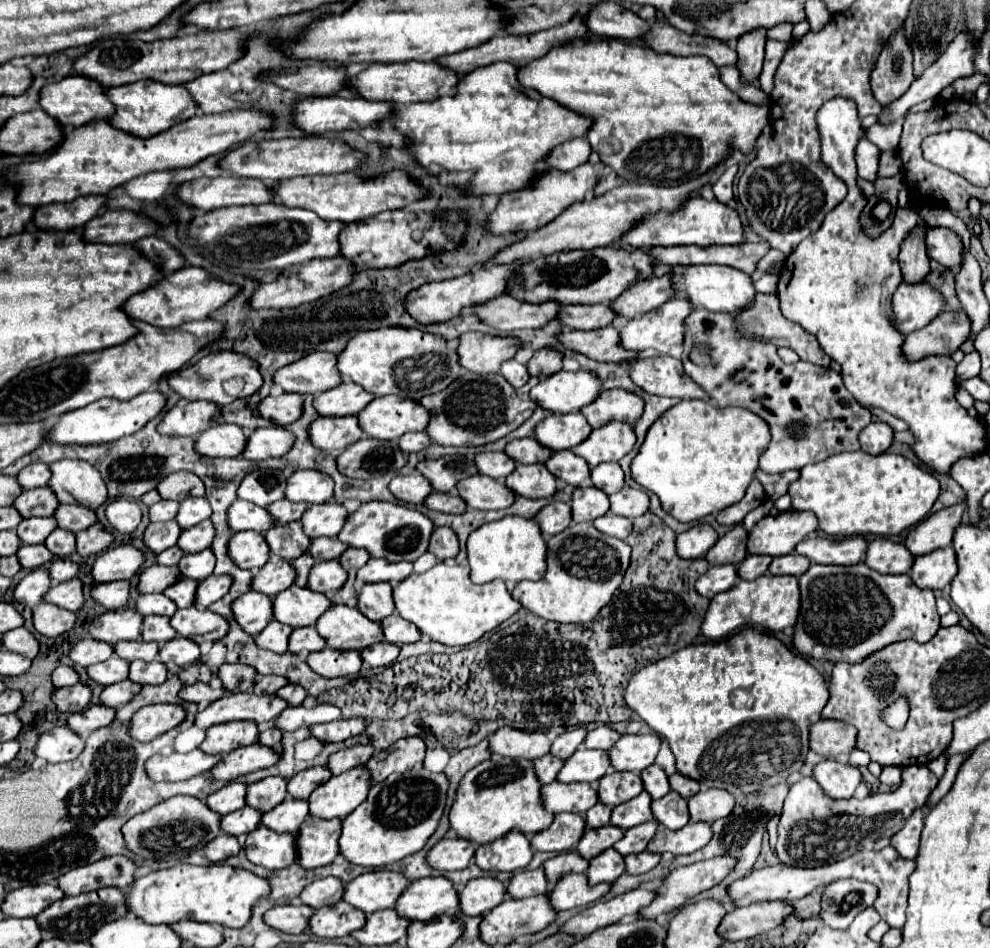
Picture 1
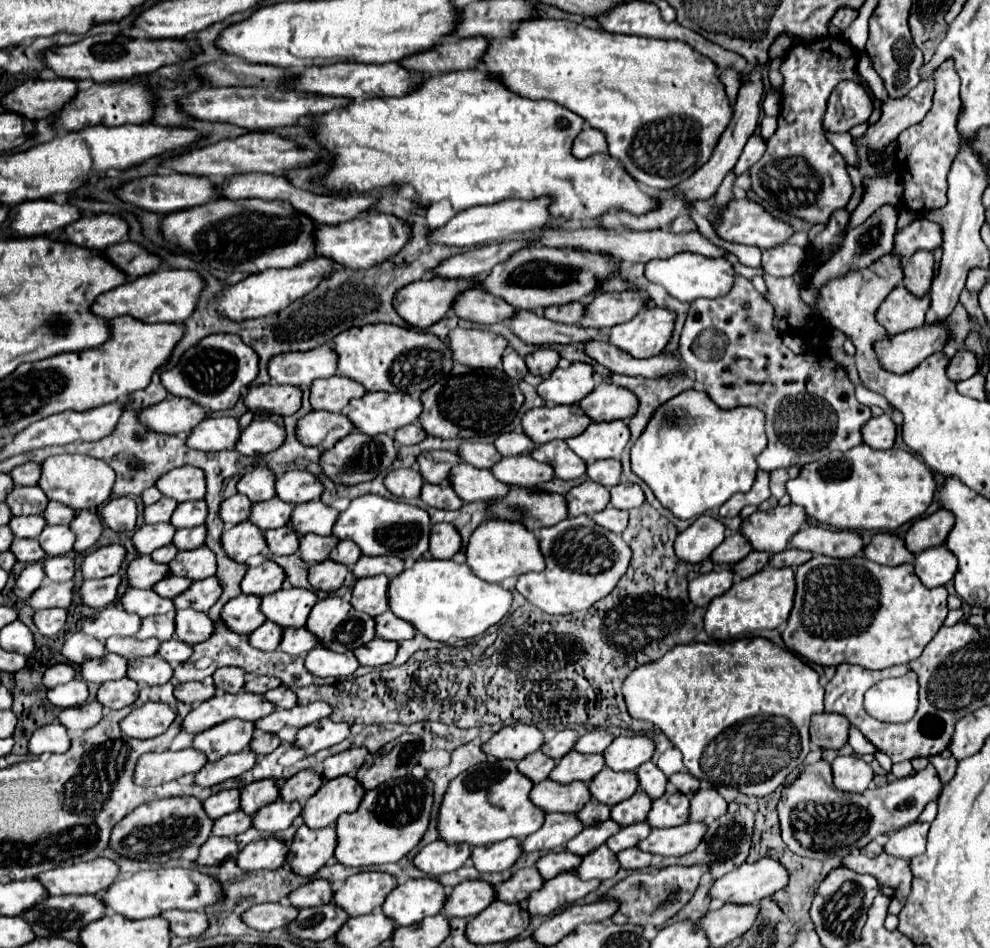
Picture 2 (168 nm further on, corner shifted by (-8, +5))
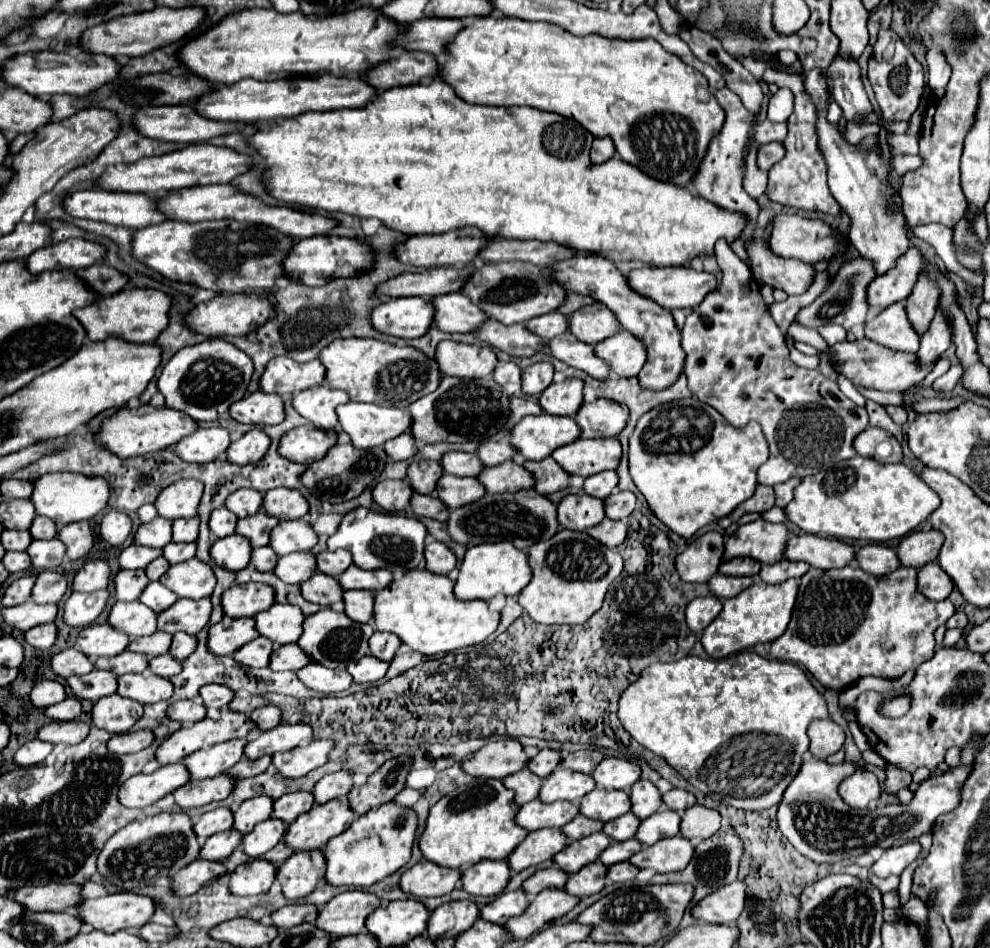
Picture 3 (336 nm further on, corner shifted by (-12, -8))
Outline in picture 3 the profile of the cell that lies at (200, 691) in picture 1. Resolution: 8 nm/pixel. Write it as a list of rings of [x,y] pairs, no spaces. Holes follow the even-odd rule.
[[[177,701],[177,703],[171,703],[169,709],[167,709],[167,717],[169,719],[175,719],[175,721],[181,721],[185,725],[189,723],[197,723],[201,719],[205,719],[207,715],[207,709],[199,703],[199,701]]]

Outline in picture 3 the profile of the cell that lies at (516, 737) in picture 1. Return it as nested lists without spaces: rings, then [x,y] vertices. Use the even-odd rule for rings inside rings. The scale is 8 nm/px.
[[[507,739],[507,741],[495,741],[483,745],[473,755],[473,759],[463,765],[463,769],[475,777],[505,779],[507,775],[525,769],[527,763],[529,757],[525,755],[523,745],[515,739]]]

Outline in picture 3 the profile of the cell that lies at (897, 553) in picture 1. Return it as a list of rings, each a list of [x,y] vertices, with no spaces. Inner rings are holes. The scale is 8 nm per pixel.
[[[865,545],[857,551],[857,565],[871,575],[887,575],[901,567],[897,553],[885,545]]]

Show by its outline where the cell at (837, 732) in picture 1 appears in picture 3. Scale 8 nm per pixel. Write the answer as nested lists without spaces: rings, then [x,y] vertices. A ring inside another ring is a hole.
[[[831,719],[813,721],[809,725],[807,735],[811,739],[809,751],[817,759],[825,759],[825,757],[837,753],[843,747],[843,743],[845,743],[845,731],[843,731],[843,727],[839,723],[835,723],[835,721],[831,721]]]

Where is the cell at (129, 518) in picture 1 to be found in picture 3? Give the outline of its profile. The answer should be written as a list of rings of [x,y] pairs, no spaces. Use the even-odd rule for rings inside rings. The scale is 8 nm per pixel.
[[[109,511],[99,527],[99,535],[103,541],[111,543],[111,545],[123,545],[123,541],[129,537],[131,533],[131,519],[125,513],[119,511]]]

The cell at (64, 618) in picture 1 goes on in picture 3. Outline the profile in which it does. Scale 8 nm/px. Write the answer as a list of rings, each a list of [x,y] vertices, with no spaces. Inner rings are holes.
[[[47,623],[47,625],[37,625],[29,631],[25,631],[27,643],[31,643],[35,649],[49,649],[57,641],[57,625]]]

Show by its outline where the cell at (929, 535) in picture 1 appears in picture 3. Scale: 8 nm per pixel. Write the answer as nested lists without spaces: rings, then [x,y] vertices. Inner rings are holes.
[[[935,529],[929,531],[915,531],[909,537],[905,537],[897,549],[899,561],[905,567],[921,569],[923,565],[937,559],[937,553],[943,545],[943,533],[937,533]]]

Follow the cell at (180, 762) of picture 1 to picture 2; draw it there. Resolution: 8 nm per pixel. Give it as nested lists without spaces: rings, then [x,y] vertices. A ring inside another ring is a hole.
[[[185,748],[179,752],[149,752],[137,760],[133,782],[137,786],[159,786],[185,774],[195,774],[205,766],[205,754]]]

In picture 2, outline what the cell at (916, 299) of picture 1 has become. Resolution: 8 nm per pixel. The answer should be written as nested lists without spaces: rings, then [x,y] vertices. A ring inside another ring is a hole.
[[[897,284],[891,294],[877,308],[877,322],[895,336],[905,330],[915,330],[923,326],[923,316],[929,308],[929,296],[917,298],[903,284]]]

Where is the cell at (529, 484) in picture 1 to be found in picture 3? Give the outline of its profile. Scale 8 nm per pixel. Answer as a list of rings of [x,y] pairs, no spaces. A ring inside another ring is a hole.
[[[505,461],[497,467],[485,467],[477,477],[487,493],[517,493],[521,489],[533,489],[535,477],[515,461]]]

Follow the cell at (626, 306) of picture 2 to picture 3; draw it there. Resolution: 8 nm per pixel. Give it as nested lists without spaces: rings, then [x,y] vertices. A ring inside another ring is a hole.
[[[603,303],[587,305],[575,311],[569,319],[569,331],[583,343],[597,345],[607,337],[615,335],[621,329],[619,319],[613,311],[609,311]]]

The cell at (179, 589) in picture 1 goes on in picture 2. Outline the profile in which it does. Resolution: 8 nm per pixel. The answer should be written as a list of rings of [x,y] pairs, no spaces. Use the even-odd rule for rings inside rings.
[[[165,576],[165,580],[159,580],[159,584],[153,586],[153,590],[159,594],[159,596],[165,596],[165,598],[175,598],[177,594],[185,592],[185,588],[189,588],[191,580],[185,580],[181,576]]]

